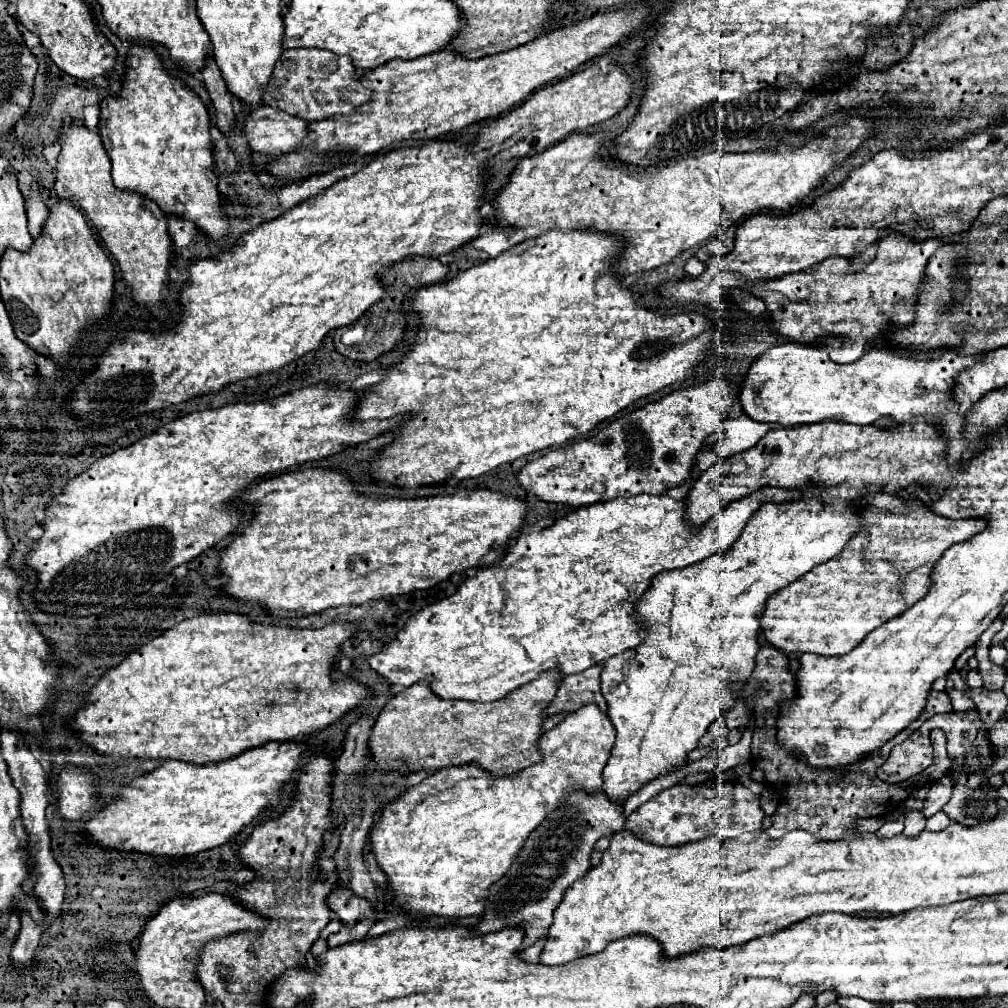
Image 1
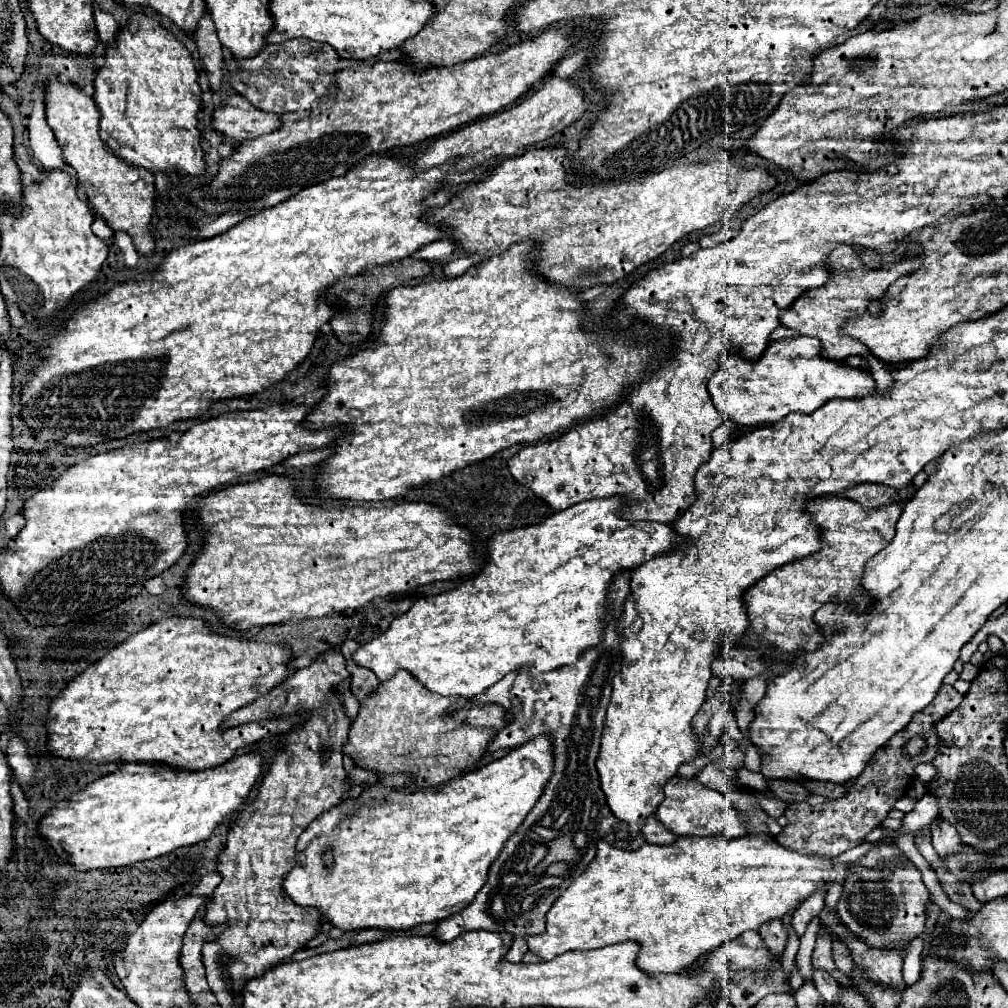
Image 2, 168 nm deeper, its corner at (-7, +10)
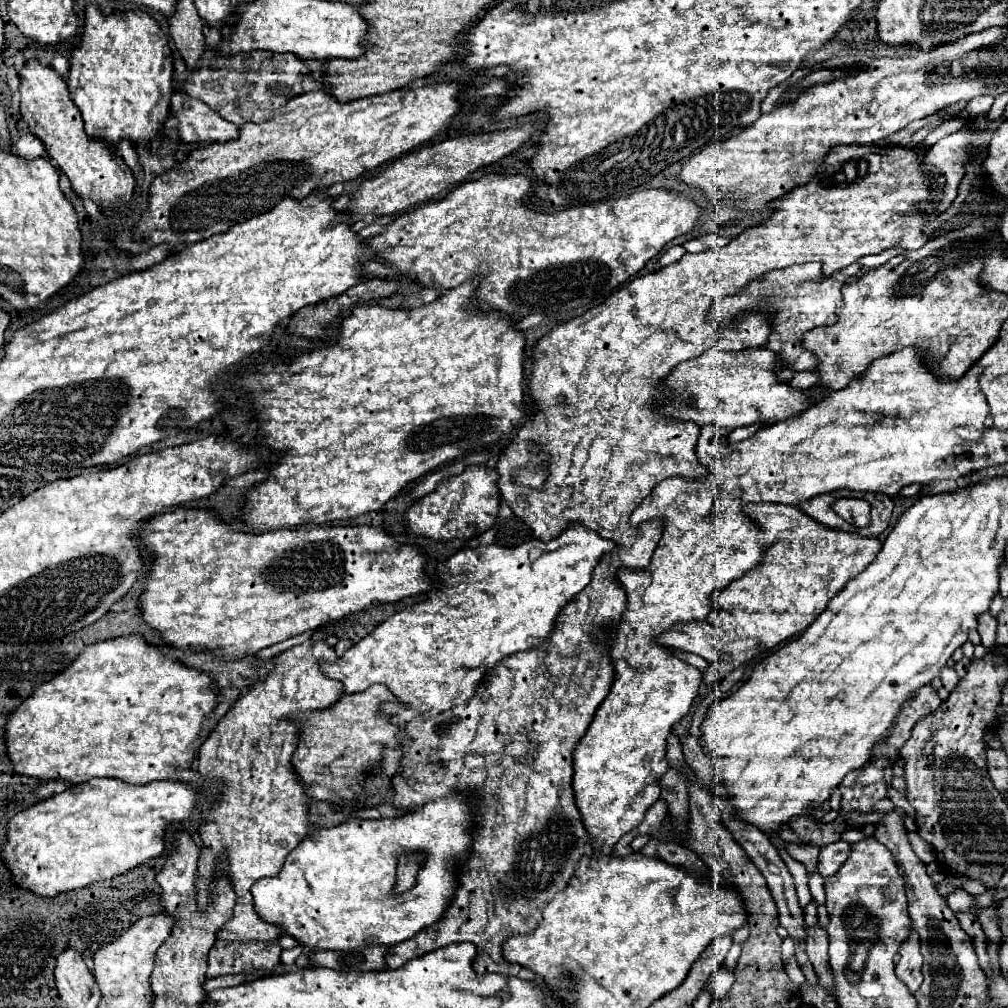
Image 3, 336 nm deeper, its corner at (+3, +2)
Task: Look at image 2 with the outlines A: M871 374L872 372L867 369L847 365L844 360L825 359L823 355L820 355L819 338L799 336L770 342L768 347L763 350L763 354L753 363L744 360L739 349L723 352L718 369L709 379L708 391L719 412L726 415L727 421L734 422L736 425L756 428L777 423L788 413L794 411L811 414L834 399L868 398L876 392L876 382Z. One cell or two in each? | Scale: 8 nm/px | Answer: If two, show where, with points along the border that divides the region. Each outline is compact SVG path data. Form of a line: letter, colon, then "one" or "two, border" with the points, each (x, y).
A: one

